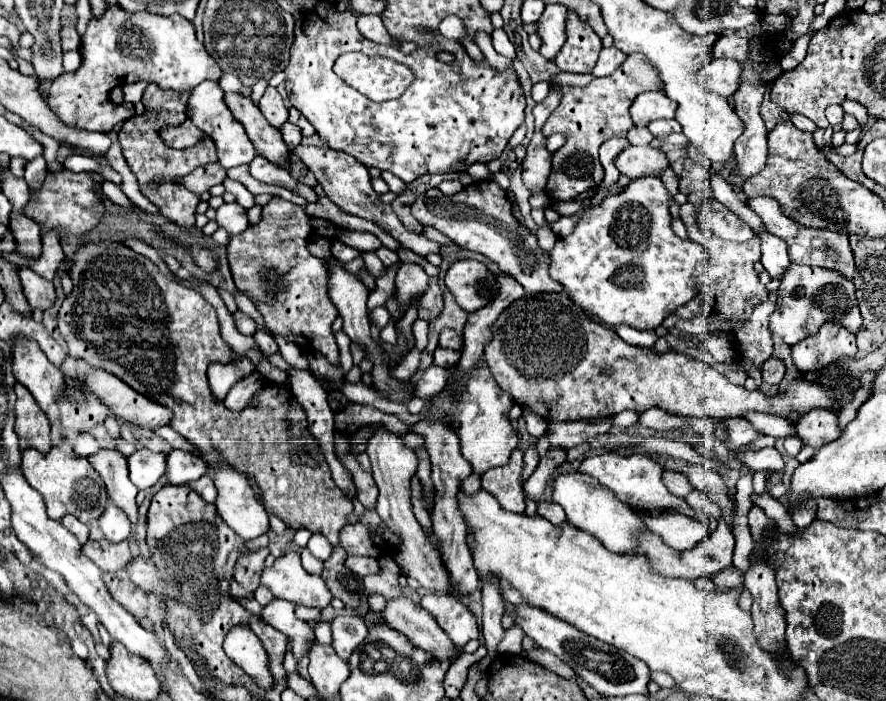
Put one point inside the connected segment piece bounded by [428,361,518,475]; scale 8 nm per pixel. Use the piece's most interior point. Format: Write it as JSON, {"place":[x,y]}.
{"place":[487,438]}

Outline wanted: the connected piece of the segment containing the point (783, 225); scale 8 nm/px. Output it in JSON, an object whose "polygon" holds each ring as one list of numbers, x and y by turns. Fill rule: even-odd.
{"polygon":[[752,197,752,199,746,199,746,203,748,203,750,209,754,209,762,217,762,221,764,221,764,225,766,225,766,229,770,233,782,237,788,243,788,251,790,251,792,263,834,269,834,271,846,275,848,279,852,279,856,265,854,265,854,253,852,253,852,247,848,243,848,235,846,233,836,233,836,231,830,231,830,229,804,227,798,221,794,221,792,217,784,215,780,203,776,199,770,199,770,197]]}

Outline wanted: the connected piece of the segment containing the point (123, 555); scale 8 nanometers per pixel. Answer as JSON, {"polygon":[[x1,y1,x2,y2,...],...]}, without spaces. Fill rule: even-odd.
{"polygon":[[96,525,90,527,90,539,82,547,82,553,88,559,92,559,102,571,120,571,132,559,130,551,128,551,128,541,122,541,118,545,108,545,104,541,102,533,98,533]]}

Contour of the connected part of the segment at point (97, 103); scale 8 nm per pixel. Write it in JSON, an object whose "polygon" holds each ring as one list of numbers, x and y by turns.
{"polygon":[[108,3,102,17,88,21,80,45,82,65,74,73,56,77,48,91,48,105,66,125,78,125,86,131,108,133,120,121,134,115,132,103,115,104,110,101,110,91,126,83,146,81,156,83,160,89,192,91,198,83,212,79,218,81,222,69,206,53,204,45,194,35,194,25,174,15,154,15,148,11,128,13,116,3]]}

